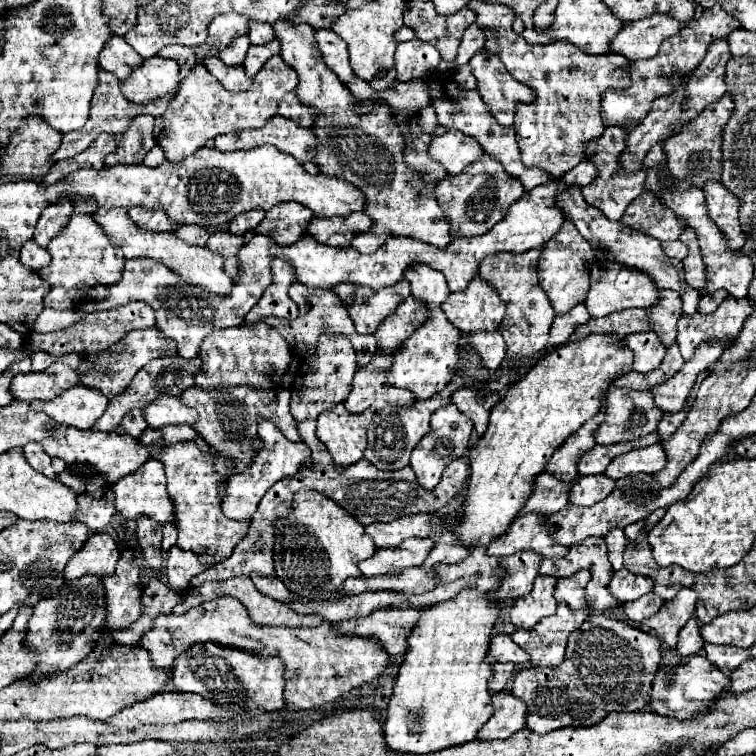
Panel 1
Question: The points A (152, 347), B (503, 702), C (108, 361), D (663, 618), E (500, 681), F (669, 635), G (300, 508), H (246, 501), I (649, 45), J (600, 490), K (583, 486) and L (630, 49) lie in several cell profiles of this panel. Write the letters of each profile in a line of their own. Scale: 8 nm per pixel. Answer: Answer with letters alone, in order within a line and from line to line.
A C
B
D F
E
G
H
I L
J K

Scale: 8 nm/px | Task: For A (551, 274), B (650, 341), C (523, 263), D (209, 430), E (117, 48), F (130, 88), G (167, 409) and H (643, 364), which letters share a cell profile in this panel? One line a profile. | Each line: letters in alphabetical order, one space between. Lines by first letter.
A
B H
C
D
E
F
G

